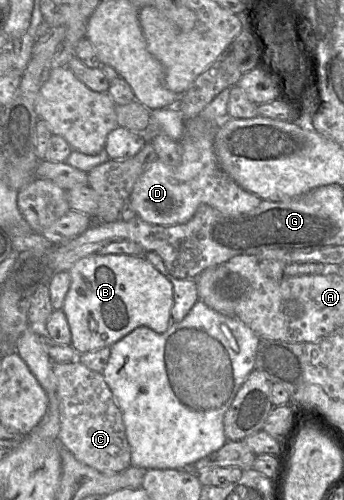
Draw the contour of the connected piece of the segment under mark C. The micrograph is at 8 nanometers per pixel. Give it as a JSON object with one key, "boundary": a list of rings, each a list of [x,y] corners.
{"boundary":[[[80,356],[76,360],[53,363],[60,410],[58,441],[81,463],[104,474],[118,473],[131,466],[121,411],[102,373],[87,368],[80,362]]]}

